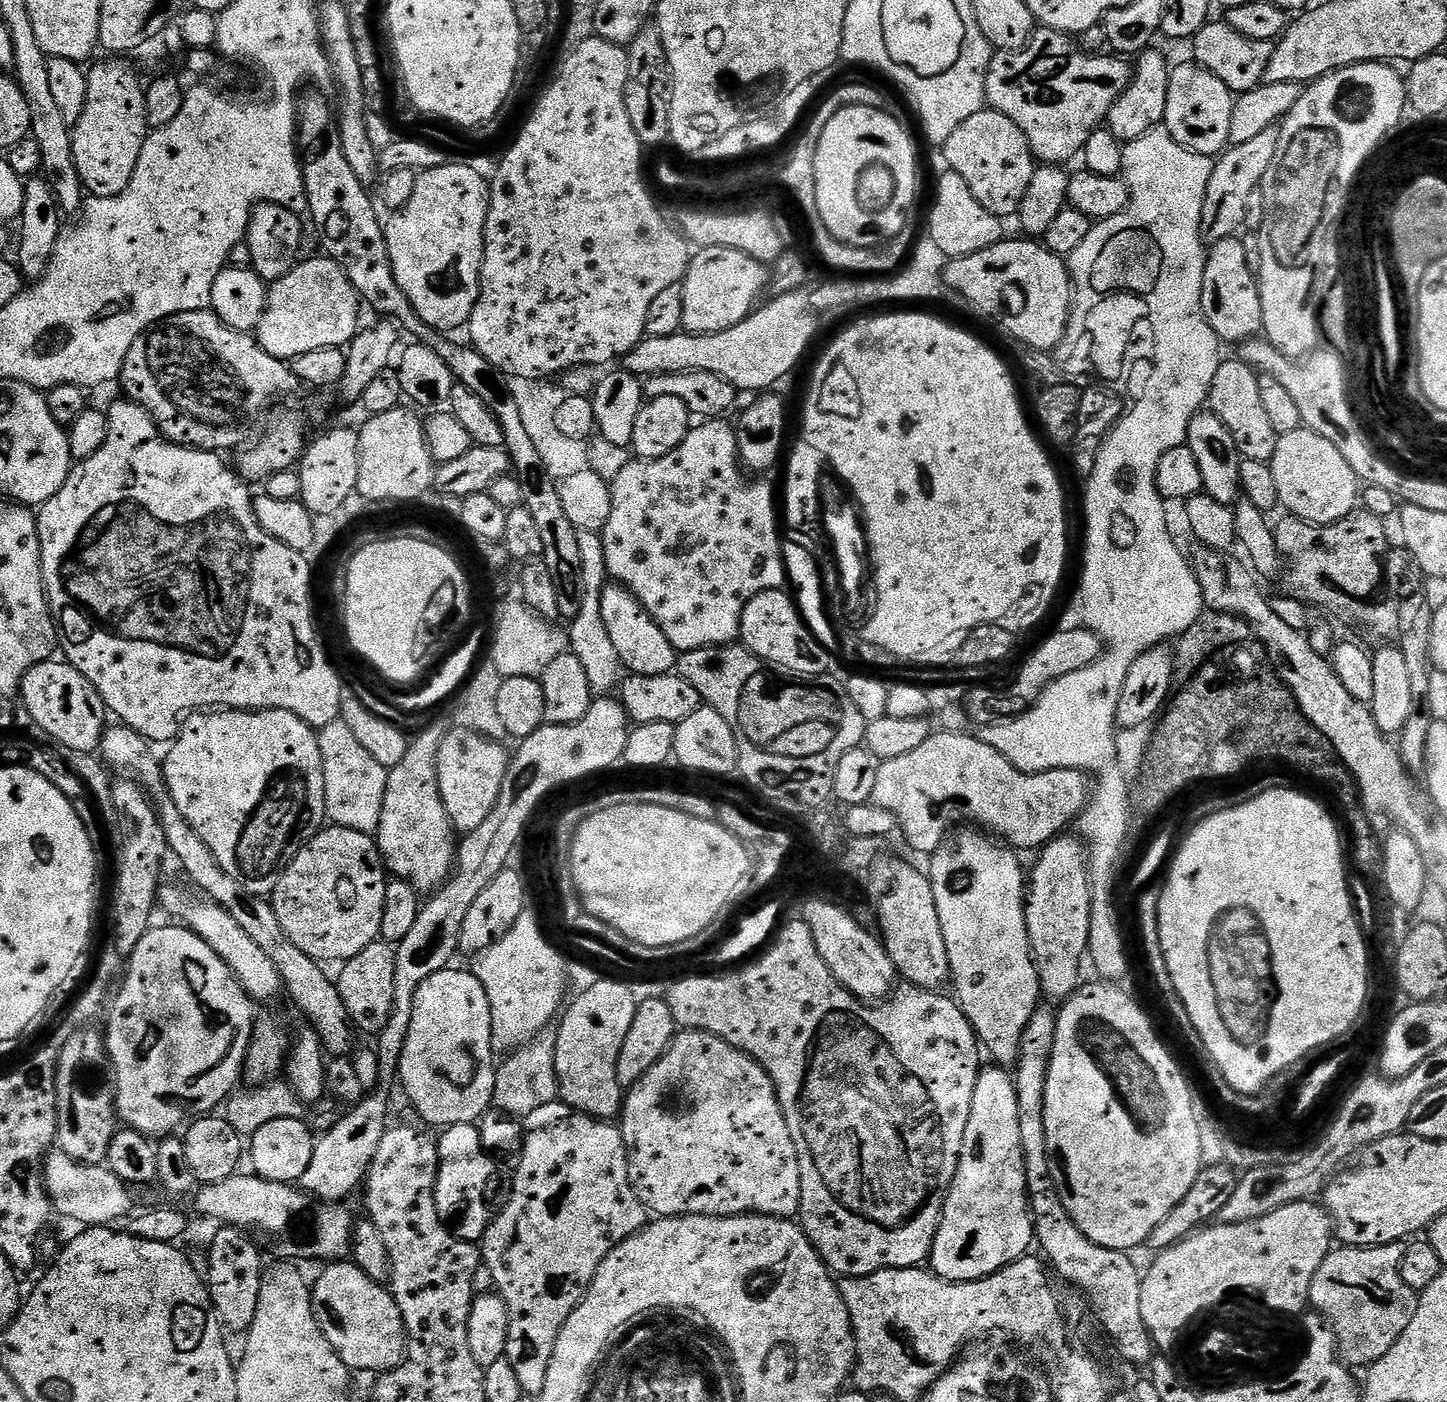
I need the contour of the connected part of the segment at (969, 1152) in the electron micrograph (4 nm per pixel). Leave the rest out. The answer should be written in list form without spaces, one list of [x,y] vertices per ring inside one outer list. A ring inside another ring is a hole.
[[[981,1067],[974,1098],[970,1098],[970,1118],[966,1122],[966,1134],[962,1134],[958,1166],[932,1242],[931,1271],[950,1282],[993,1276],[1006,1265],[1029,1255],[1028,1247],[1034,1244],[1022,1137],[1018,1135],[1016,1081],[1003,1067],[989,1067]]]

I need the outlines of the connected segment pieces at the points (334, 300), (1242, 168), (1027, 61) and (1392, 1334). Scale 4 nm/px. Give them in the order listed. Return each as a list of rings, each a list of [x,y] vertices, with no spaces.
[[[323,254],[317,256],[317,260],[301,259],[296,267],[290,270],[290,274],[286,274],[268,288],[268,301],[255,326],[254,339],[262,346],[262,350],[266,350],[266,354],[279,360],[291,362],[294,358],[298,358],[298,354],[310,354],[310,350],[344,348],[351,345],[352,339],[361,327],[362,304],[352,288],[352,283],[335,262]]]
[[[1279,127],[1267,128],[1266,130],[1262,130],[1262,134],[1258,134],[1251,142],[1231,145],[1231,147],[1213,163],[1210,182],[1206,186],[1206,202],[1202,202],[1200,239],[1204,241],[1205,245],[1211,246],[1217,244],[1218,242],[1222,242],[1222,238],[1235,236],[1241,231],[1239,229],[1240,223],[1242,225],[1245,223],[1250,198],[1257,195],[1262,178],[1266,174],[1266,170],[1270,170],[1270,162],[1274,159],[1274,153],[1278,151],[1279,137]]]
[[[1037,27],[1026,47],[1021,48],[1019,52],[996,52],[986,74],[987,103],[990,105],[991,111],[1006,114],[1006,118],[1010,118],[1010,122],[1014,122],[1014,126],[1018,126],[1018,130],[1022,130],[1022,134],[1026,134],[1033,157],[1044,166],[1064,166],[1067,165],[1067,160],[1072,160],[1075,156],[1077,159],[1081,155],[1084,144],[1090,138],[1090,134],[1094,134],[1097,128],[1107,121],[1114,102],[1118,102],[1118,98],[1128,89],[1128,84],[1132,80],[1133,65],[1127,59],[1113,58],[1111,55],[1108,55],[1109,57],[1087,56],[1084,52],[1076,52],[1075,46],[1068,40],[1071,39],[1065,33],[1056,32],[1053,28]]]
[[[1403,1243],[1377,1248],[1336,1246],[1314,1274],[1308,1291],[1311,1307],[1324,1317],[1336,1335],[1337,1353],[1349,1366],[1378,1362],[1414,1319],[1420,1298],[1402,1282],[1400,1263],[1404,1249]]]

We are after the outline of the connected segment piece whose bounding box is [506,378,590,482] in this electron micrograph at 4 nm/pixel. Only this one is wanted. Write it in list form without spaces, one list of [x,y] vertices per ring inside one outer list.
[[[509,379],[506,391],[511,396],[514,406],[518,406],[518,415],[526,426],[526,434],[530,436],[530,442],[534,442],[534,450],[538,450],[538,458],[542,458],[542,471],[553,482],[559,482],[569,478],[572,474],[586,471],[590,468],[588,462],[589,445],[582,440],[565,438],[558,434],[554,426],[554,414],[557,401],[552,400],[551,383],[542,380],[518,380]]]

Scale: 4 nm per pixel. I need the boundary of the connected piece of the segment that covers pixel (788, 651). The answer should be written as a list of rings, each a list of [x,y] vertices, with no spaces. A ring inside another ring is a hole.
[[[784,590],[763,592],[749,602],[742,614],[740,627],[743,647],[753,652],[759,660],[765,660],[767,664],[784,674],[809,678],[829,675],[836,664],[835,658],[805,624],[795,599],[786,593]]]

